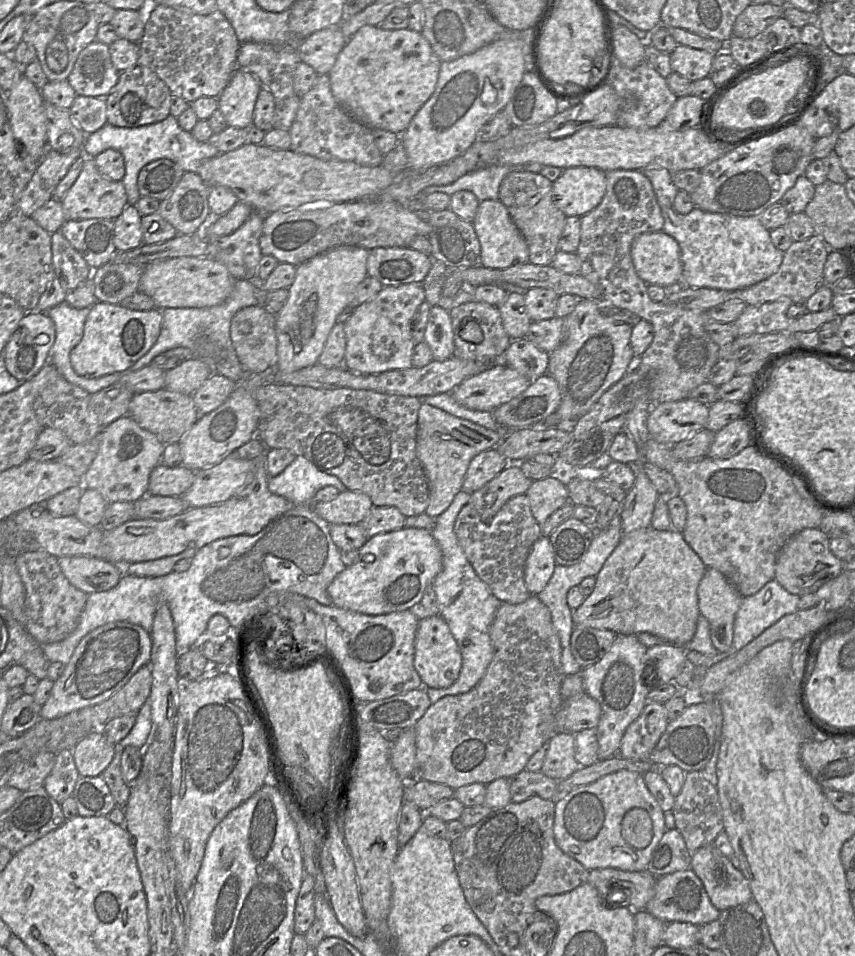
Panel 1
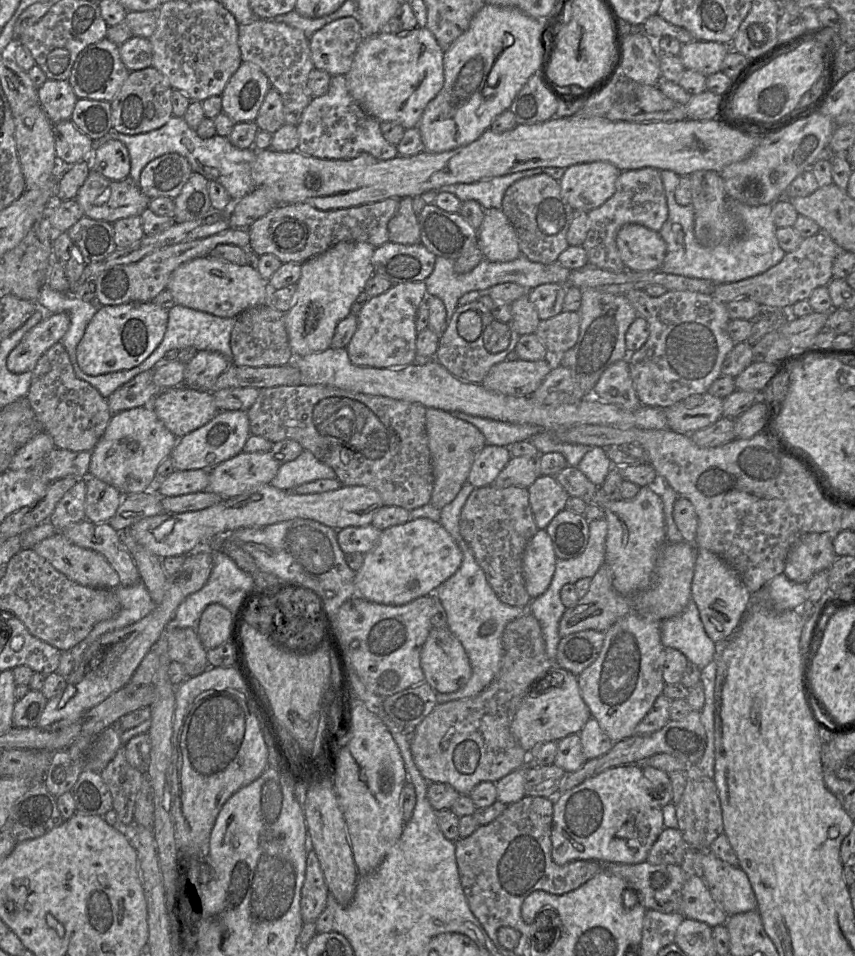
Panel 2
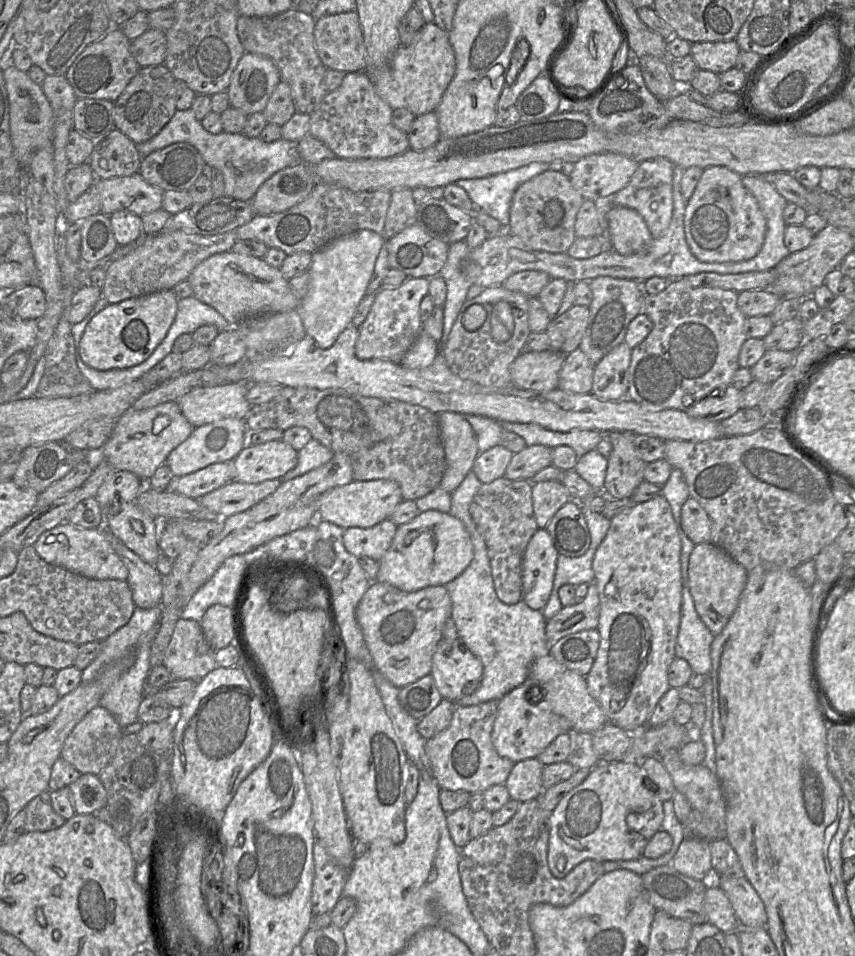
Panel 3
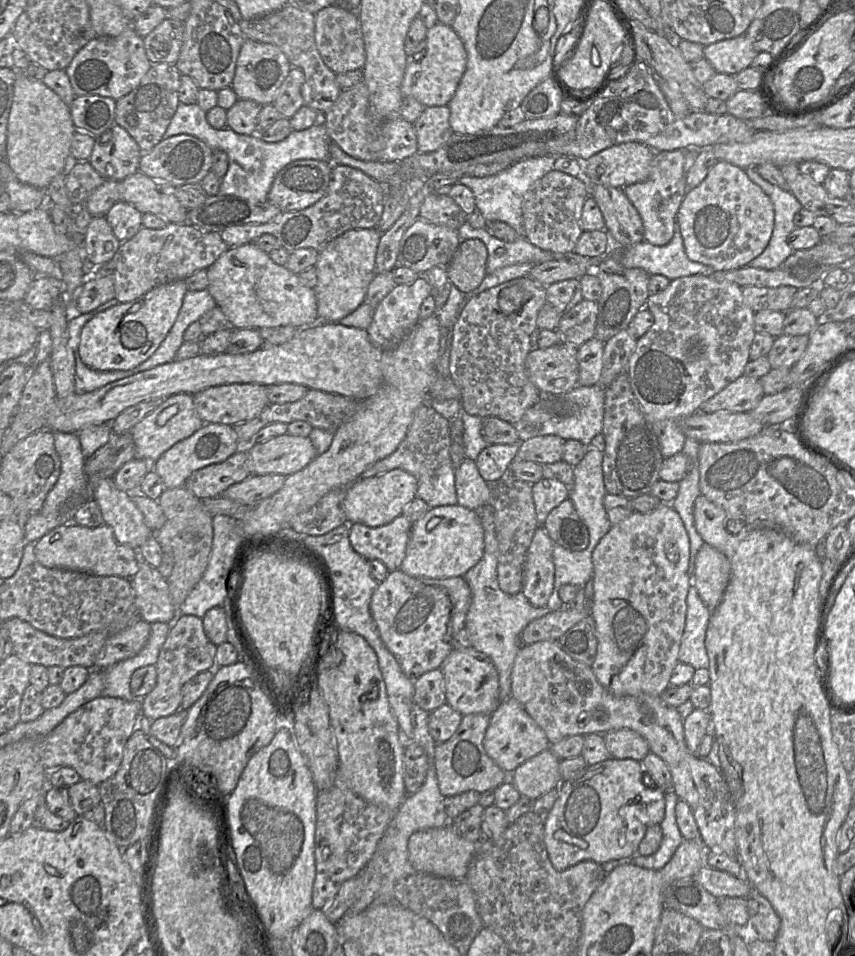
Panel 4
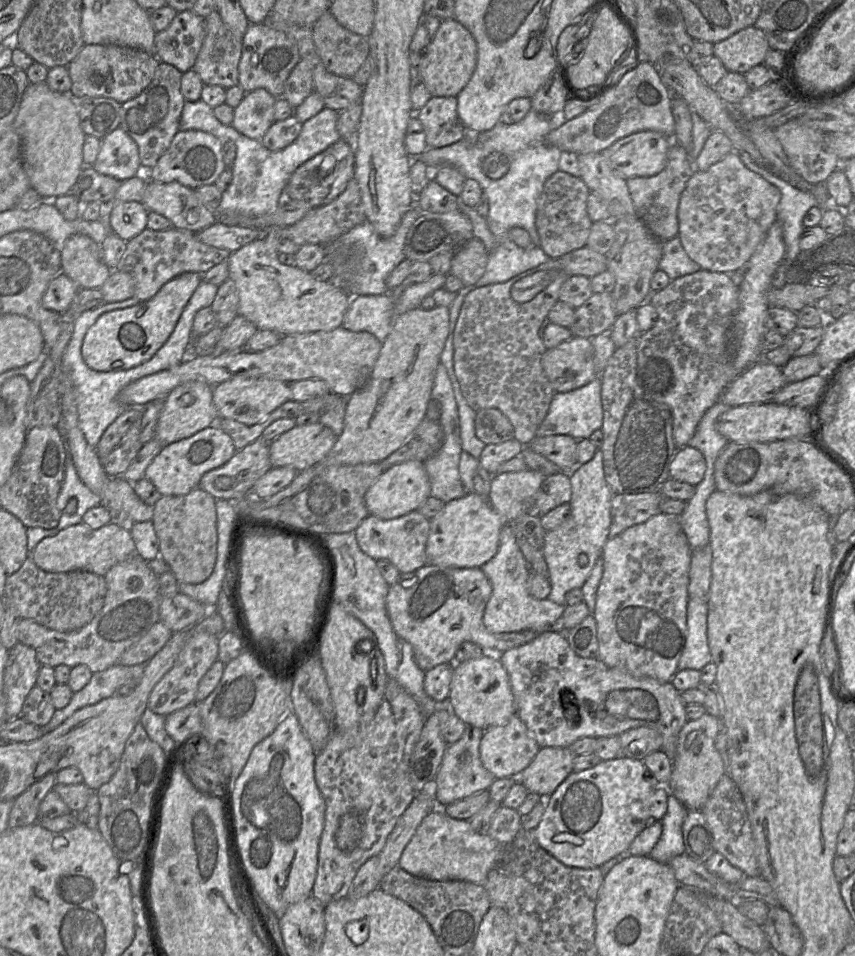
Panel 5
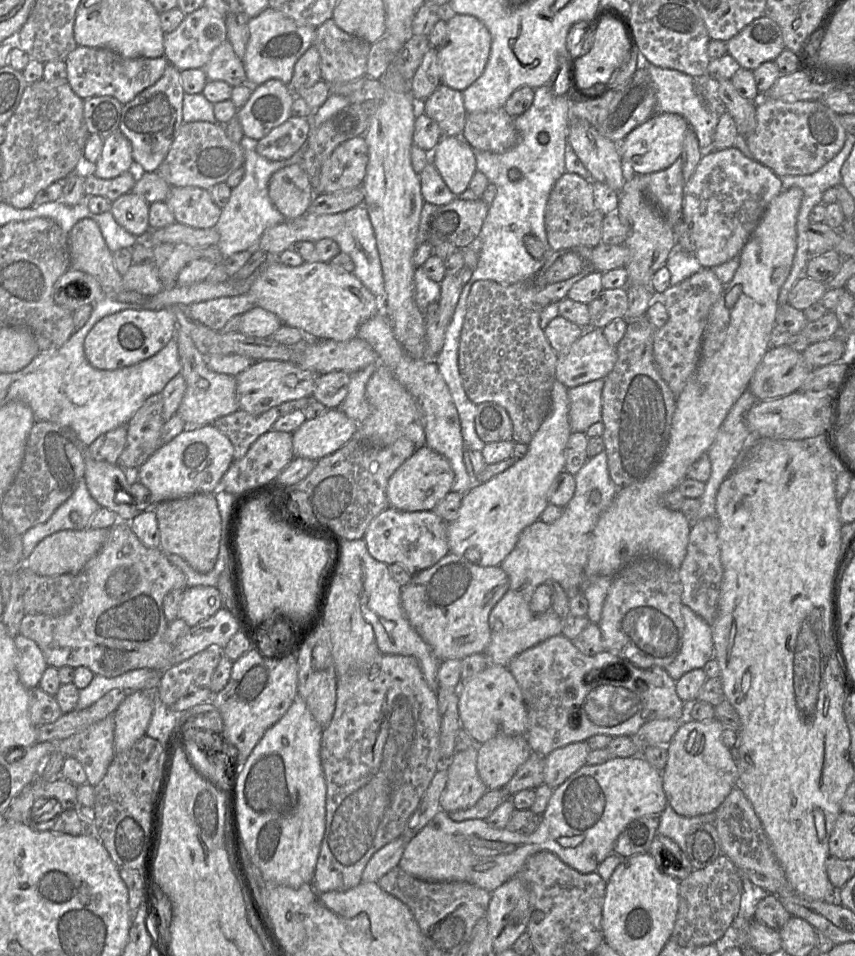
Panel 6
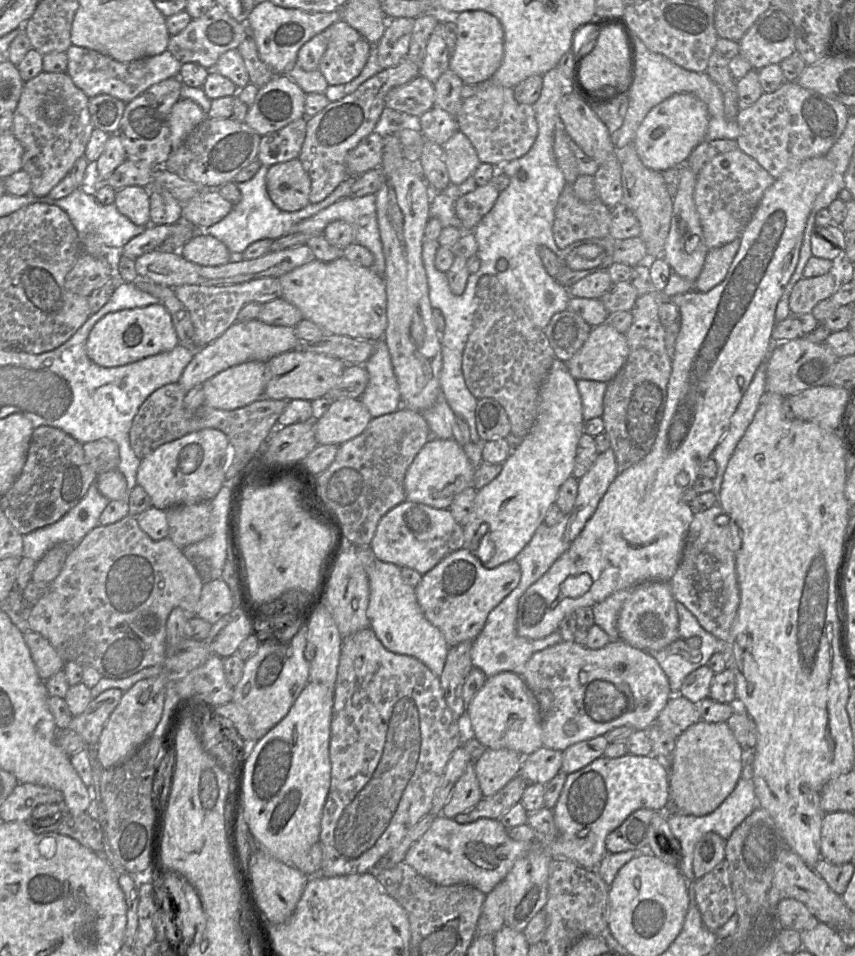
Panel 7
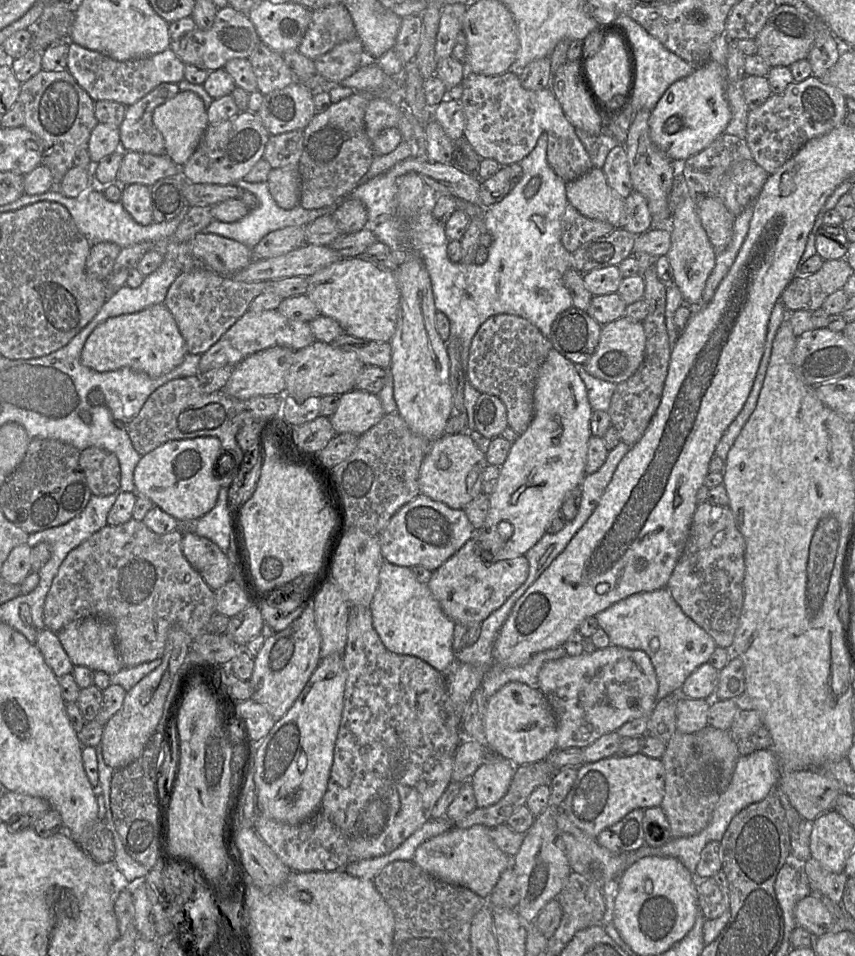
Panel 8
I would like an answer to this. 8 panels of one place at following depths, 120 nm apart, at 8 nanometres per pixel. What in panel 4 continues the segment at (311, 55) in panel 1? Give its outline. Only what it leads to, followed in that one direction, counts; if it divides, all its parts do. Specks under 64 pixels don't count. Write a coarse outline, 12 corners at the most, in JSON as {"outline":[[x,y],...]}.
{"outline":[[357,11],[315,14],[315,43],[335,74],[362,70],[366,52]]}

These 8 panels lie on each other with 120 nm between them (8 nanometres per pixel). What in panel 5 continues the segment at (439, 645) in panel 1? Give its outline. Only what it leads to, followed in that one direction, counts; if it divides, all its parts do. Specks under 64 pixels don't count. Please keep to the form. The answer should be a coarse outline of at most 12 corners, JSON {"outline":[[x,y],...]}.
{"outline":[[494,653],[454,664],[450,710],[487,730],[516,714]]}

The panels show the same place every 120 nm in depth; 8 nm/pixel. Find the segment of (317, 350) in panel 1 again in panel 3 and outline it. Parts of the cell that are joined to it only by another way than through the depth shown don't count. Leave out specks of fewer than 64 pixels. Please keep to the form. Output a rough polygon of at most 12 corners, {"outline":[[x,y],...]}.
{"outline":[[363,229],[312,254],[298,308],[330,348],[351,325],[385,243]]}

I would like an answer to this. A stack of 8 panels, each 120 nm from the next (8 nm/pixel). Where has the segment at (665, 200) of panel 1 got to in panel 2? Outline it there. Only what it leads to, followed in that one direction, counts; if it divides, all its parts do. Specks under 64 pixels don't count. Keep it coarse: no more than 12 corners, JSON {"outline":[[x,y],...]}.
{"outline":[[660,175],[668,218],[660,271],[726,284],[761,274],[786,253],[773,204],[729,199],[741,232],[715,246],[695,238],[680,176]]}

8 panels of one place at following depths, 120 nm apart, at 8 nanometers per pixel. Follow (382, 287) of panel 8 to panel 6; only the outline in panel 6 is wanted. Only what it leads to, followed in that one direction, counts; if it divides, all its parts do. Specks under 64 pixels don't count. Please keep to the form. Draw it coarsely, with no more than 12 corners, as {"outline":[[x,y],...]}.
{"outline":[[329,262],[264,265],[248,294],[305,338],[339,342],[380,299]]}

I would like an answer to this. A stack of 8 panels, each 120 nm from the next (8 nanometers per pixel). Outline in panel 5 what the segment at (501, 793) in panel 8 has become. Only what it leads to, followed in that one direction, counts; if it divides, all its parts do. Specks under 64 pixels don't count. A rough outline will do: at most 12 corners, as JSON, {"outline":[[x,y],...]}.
{"outline":[[517,714],[485,730],[480,759],[518,777],[541,748]]}

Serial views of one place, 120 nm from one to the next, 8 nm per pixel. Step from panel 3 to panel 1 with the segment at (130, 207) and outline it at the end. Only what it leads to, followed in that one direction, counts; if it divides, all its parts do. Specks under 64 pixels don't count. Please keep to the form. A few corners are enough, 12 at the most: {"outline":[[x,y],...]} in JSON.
{"outline":[[85,156],[61,201],[66,221],[115,220],[127,206],[112,181]]}

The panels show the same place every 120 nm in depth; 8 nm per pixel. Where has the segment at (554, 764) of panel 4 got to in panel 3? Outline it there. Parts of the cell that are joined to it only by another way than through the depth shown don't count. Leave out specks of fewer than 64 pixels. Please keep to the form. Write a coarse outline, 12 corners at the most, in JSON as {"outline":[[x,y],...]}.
{"outline":[[537,758],[516,762],[504,783],[510,799],[525,802],[544,790]]}

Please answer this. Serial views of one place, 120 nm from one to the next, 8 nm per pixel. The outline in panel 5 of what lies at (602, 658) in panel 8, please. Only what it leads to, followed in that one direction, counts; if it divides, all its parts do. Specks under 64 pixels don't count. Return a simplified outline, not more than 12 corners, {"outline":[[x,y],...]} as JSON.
{"outline":[[565,633],[497,657],[540,748],[649,727],[675,757],[671,681],[581,658]]}

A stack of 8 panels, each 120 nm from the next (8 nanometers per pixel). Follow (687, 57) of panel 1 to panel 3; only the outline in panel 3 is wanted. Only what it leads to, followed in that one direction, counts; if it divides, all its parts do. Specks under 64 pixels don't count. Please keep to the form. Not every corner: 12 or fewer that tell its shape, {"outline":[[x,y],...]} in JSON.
{"outline":[[736,40],[695,42],[698,69],[721,74],[736,66]]}

